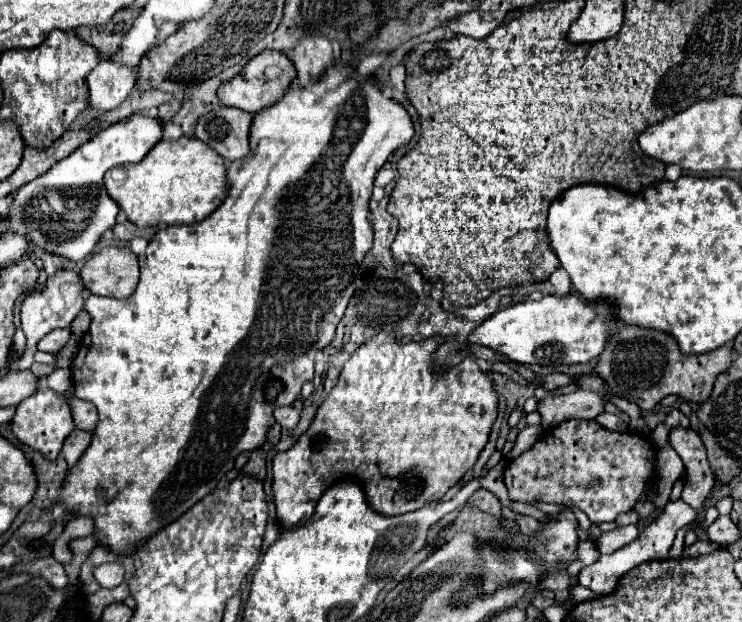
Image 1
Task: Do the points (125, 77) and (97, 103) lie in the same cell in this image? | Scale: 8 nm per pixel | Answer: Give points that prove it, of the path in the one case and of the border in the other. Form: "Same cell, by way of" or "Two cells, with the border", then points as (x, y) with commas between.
Same cell, by way of (120, 96)

